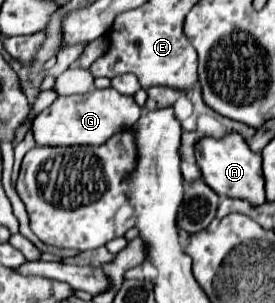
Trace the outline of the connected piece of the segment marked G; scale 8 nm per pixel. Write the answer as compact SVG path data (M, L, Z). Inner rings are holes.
M113 88L93 90L87 94L59 96L33 120L33 138L37 146L99 146L119 130L129 130L141 116L141 108L131 96L123 96Z

